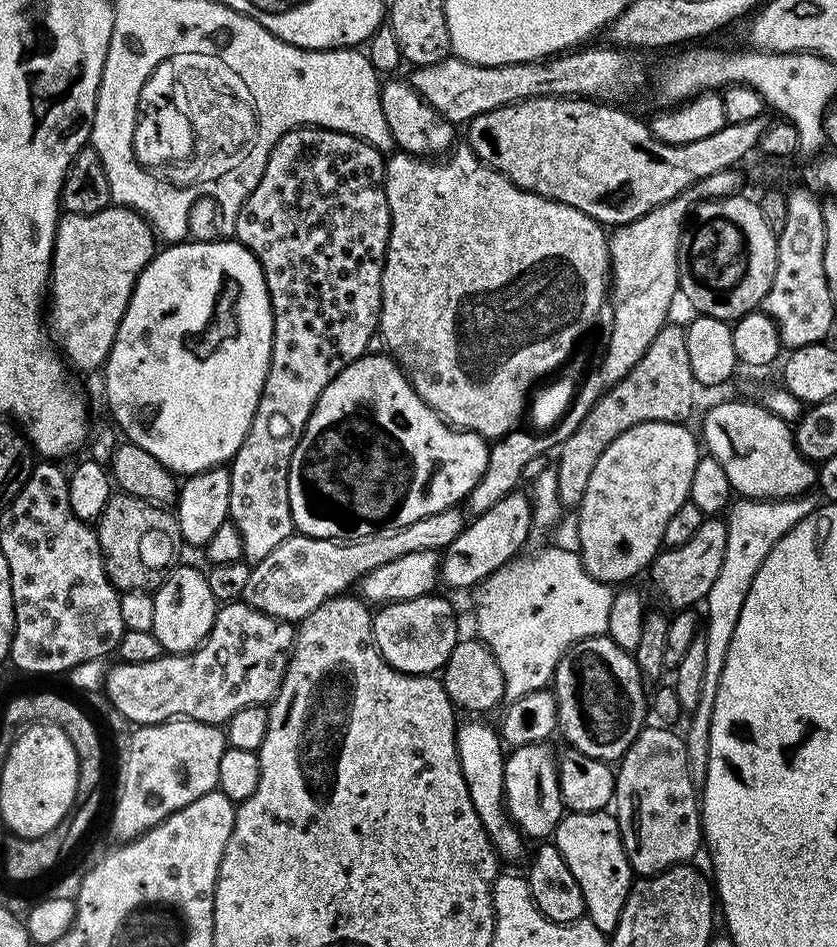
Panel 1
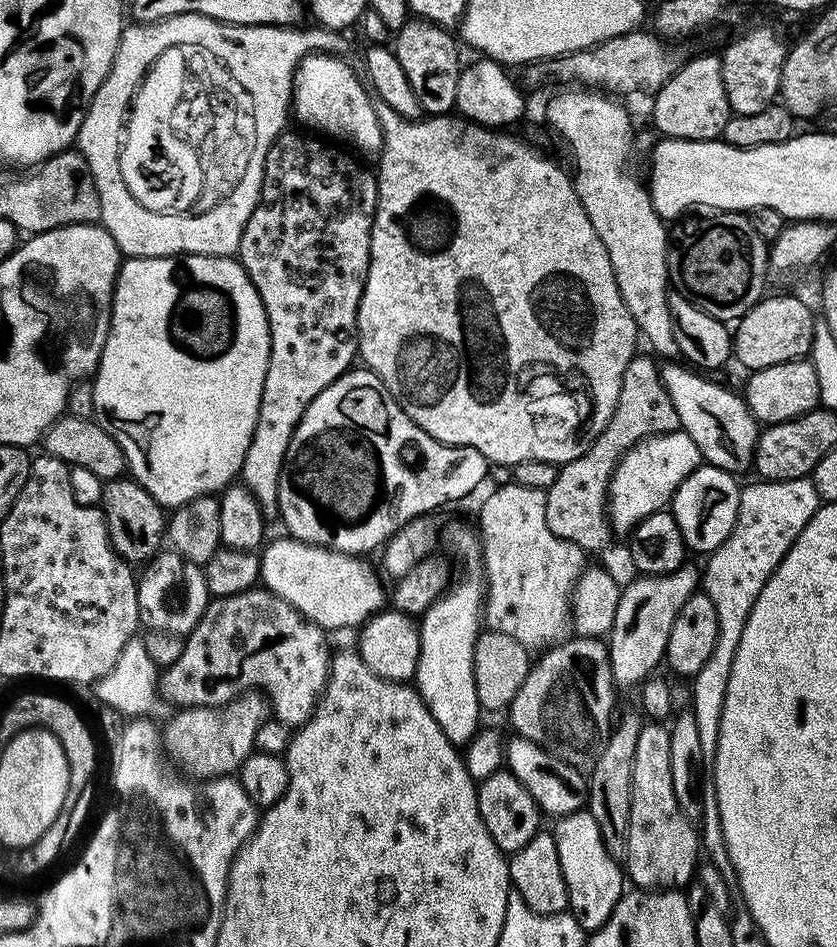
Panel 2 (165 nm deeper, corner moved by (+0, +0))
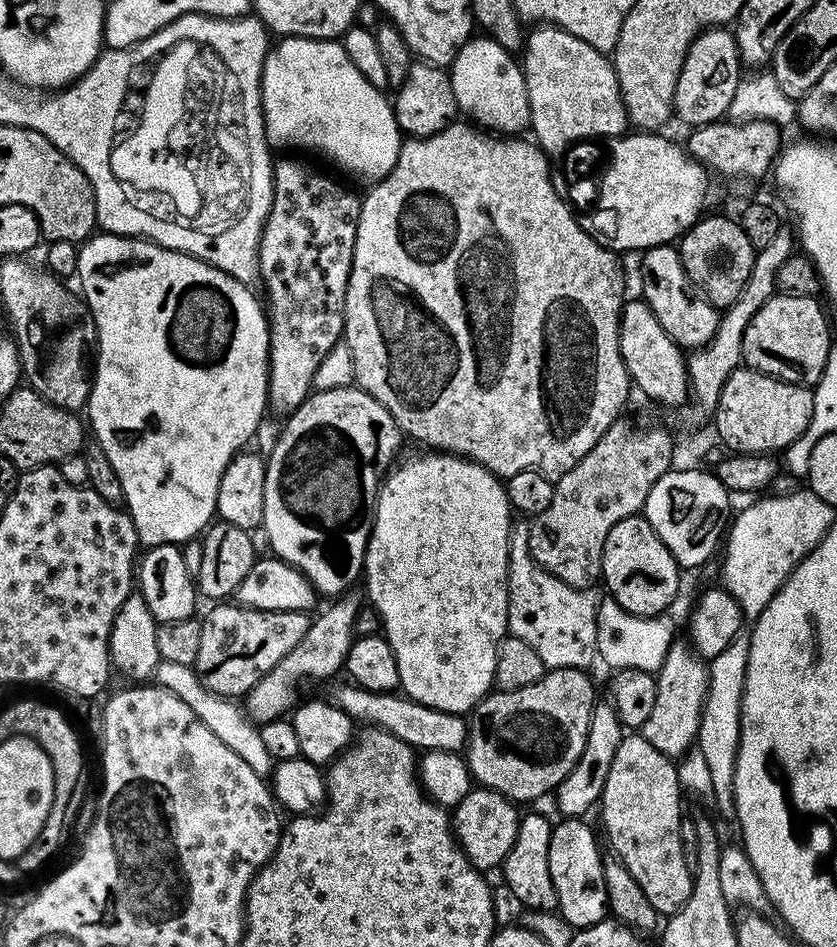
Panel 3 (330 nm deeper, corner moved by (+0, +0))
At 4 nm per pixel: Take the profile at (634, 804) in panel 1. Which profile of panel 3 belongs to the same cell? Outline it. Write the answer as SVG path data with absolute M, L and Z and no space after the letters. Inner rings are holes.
M641 734L625 735L624 741L614 754L614 763L610 766L610 774L606 777L604 793L600 795L598 813L604 823L604 836L613 848L615 859L620 860L634 874L634 882L642 886L646 898L650 898L650 906L658 914L671 914L679 910L690 898L694 873L686 866L686 858L680 841L680 796L682 789L678 782L676 764L673 757L646 740Z

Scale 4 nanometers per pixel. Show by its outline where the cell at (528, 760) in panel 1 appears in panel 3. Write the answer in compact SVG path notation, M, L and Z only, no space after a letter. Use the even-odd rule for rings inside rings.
M473 787L471 792L462 798L462 802L454 805L450 812L452 831L456 833L456 842L464 852L464 856L476 868L489 870L499 869L514 846L514 838L518 838L521 809L509 800L503 792L494 788Z

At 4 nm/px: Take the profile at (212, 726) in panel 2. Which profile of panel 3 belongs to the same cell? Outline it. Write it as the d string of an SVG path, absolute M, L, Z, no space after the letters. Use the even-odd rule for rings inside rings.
M345 594L333 599L329 603L332 605L317 620L315 617L309 623L302 642L298 642L298 646L294 646L294 650L288 652L286 658L278 661L269 672L253 683L252 689L246 694L246 715L252 724L259 726L287 717L297 707L296 691L307 676L312 680L328 680L336 671L344 668L354 639L354 618L362 607L361 597L352 595Z

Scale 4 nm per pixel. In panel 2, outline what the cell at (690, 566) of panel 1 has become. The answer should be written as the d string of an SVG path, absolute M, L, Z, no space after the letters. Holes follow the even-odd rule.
M691 566L674 570L661 576L635 577L629 584L620 589L618 611L614 614L612 631L606 637L608 660L612 663L612 682L617 689L635 689L644 683L649 676L661 667L666 650L666 641L670 638L670 626L674 626L674 618L678 618L678 610L698 591L702 584L702 576Z

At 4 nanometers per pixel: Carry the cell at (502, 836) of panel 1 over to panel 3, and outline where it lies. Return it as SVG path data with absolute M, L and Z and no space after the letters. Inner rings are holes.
M428 450L425 453L425 456L408 456L404 461L401 459L380 482L380 492L376 496L376 515L372 517L372 532L368 535L368 545L364 555L362 585L364 584L365 593L363 592L363 595L366 600L368 595L367 603L374 609L379 623L380 620L384 623L382 635L394 650L403 695L409 700L417 700L427 708L468 714L489 692L493 691L496 646L508 632L508 544L514 527L512 520L514 509L508 503L508 495L501 477L494 475L489 468L482 467L475 460L439 450Z

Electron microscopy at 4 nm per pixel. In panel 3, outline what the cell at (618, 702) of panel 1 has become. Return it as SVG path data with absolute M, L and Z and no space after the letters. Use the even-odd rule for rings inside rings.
M554 668L545 671L538 682L522 686L522 690L502 692L493 690L472 709L467 721L466 759L468 773L481 788L494 788L509 800L536 800L551 793L570 774L586 746L592 710L598 703L592 680L583 668Z

